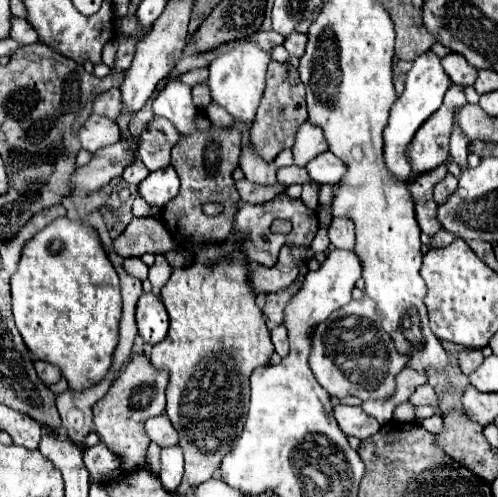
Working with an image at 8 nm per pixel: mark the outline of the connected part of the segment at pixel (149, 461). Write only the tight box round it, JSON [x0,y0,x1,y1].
[146,442,160,476]

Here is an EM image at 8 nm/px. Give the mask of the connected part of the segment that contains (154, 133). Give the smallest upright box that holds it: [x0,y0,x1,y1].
[138,116,180,172]

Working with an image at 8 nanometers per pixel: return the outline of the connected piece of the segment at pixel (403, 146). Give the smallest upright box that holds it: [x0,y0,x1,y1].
[384,52,450,182]

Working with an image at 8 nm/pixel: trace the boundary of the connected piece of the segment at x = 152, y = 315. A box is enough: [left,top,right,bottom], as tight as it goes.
[136,294,168,344]

